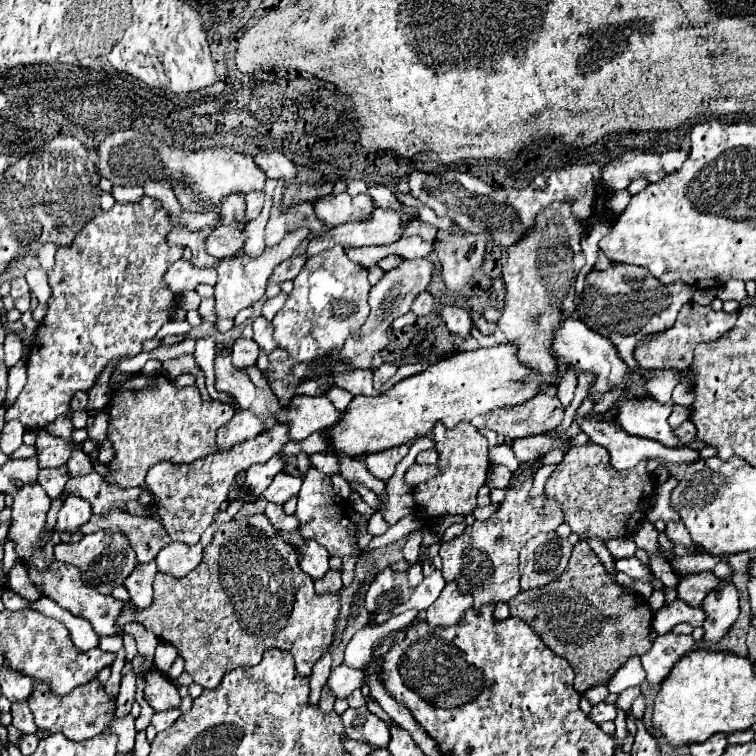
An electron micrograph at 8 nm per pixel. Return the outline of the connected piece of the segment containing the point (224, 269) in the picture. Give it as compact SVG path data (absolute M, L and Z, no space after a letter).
M300 228L300 230L296 230L296 232L290 232L278 246L274 246L274 248L270 248L270 250L264 250L264 254L262 256L258 256L258 258L248 258L248 256L244 256L244 254L238 254L238 256L234 256L234 258L224 258L222 262L220 262L220 266L218 266L218 284L214 286L214 296L216 296L216 306L214 306L214 310L216 310L216 316L218 318L236 318L236 314L240 312L240 310L244 310L244 308L250 308L252 304L256 304L262 296L264 296L264 290L266 290L266 282L268 282L268 278L270 278L270 274L274 272L274 268L282 262L282 260L286 260L286 258L290 258L290 254L294 252L294 248L306 238L310 234L310 230L306 230L306 228Z

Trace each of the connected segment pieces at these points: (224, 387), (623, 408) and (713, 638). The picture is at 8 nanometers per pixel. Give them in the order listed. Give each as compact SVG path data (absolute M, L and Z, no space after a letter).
M222 350L214 358L214 372L216 372L216 390L232 394L242 408L250 408L256 398L256 386L248 378L246 372L234 368L230 360L230 352Z
M624 398L618 410L618 422L628 434L658 440L660 444L674 448L680 444L680 440L668 426L668 416L670 406L664 406L654 398Z
M724 580L720 588L706 596L702 604L706 612L704 620L704 642L708 646L716 646L732 628L732 624L738 618L738 592L730 584L730 580Z

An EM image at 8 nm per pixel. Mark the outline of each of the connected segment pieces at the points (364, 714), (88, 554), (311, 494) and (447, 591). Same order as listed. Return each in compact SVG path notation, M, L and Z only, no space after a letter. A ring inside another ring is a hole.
M366 706L348 708L342 714L342 724L346 728L346 736L356 742L370 744L378 750L388 748L388 744L390 744L388 726L378 716L374 716Z
M96 532L84 536L82 542L78 544L56 544L54 556L62 564L74 564L82 574L86 574L86 586L96 588L102 594L110 594L114 586L124 584L124 580L130 576L130 572L136 568L136 556L134 550L130 548L128 540L124 534L106 534L106 532Z
M310 470L302 482L302 492L298 494L298 530L302 532L304 540L316 540L328 550L328 556L334 558L346 558L346 556L360 556L364 558L368 554L368 544L372 542L372 534L368 532L368 520L354 510L350 500L340 498L330 482L330 476L320 470Z
M448 582L440 592L438 600L428 606L426 624L430 624L430 628L458 624L458 620L462 620L464 612L470 608L472 608L472 596L460 594L456 582Z

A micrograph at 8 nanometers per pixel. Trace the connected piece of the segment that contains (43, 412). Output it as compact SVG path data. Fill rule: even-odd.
M144 196L144 198L142 198L140 202L136 202L136 204L114 204L112 210L96 214L94 220L90 220L90 222L82 228L82 232L78 232L78 236L74 238L74 242L72 242L70 246L66 246L66 248L60 246L60 248L56 250L56 264L54 264L54 268L48 272L48 282L50 282L50 288L52 288L52 298L50 298L50 304L48 304L48 314L46 314L44 320L40 322L40 326L38 326L38 330L36 330L36 334L34 334L34 338L32 338L32 342L30 342L30 358L28 358L28 362L26 362L26 366L28 366L28 382L26 382L26 386L22 388L22 392L18 394L18 398L14 400L14 404L12 404L10 408L6 408L6 416L4 416L6 422L8 422L8 420L20 420L22 426L24 426L26 430L40 430L40 428L46 428L48 424L52 424L58 416L62 416L62 414L68 410L70 400L72 400L72 396L74 396L76 390L88 390L88 388L96 382L98 374L102 372L102 368L104 368L112 358L118 358L118 356L132 358L132 356L140 354L140 352L142 352L142 342L148 340L148 338L154 338L156 332L160 330L160 326L162 326L164 322L168 322L166 308L168 308L170 300L174 300L174 294L166 288L166 284L162 282L162 276L164 276L164 272L168 270L170 264L174 264L176 260L182 258L182 250L184 250L182 246L168 246L168 244L166 244L166 234L168 234L168 232L170 232L170 224L168 224L166 210L160 206L158 200Z

